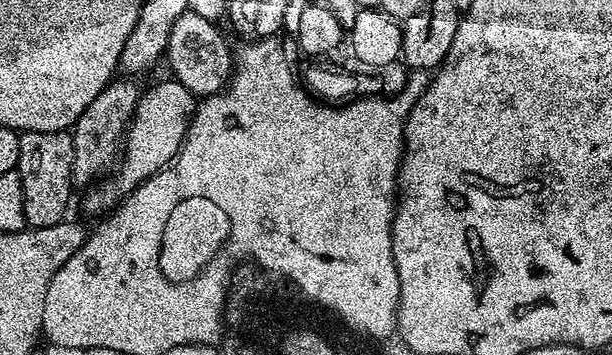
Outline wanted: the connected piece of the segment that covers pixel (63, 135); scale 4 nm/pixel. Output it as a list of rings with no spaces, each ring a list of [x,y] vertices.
[[[22,132],[19,133],[20,160],[17,172],[20,184],[24,184],[24,216],[27,227],[48,228],[63,221],[67,217],[66,209],[70,206],[70,190],[74,186],[74,149],[72,148],[72,133],[60,132]]]

